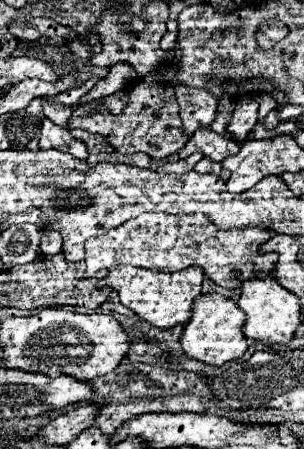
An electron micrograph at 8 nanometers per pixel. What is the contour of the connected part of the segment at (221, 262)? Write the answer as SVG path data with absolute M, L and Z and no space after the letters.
M146 213L144 217L136 217L126 221L124 225L110 229L104 235L92 237L86 243L86 265L90 273L98 269L112 267L116 263L130 263L134 267L174 273L186 269L190 265L198 265L204 269L206 277L216 285L226 289L238 289L250 277L258 273L272 273L278 255L276 253L260 253L260 245L272 237L270 231L246 227L220 231L210 225L204 215L168 215L168 213Z

